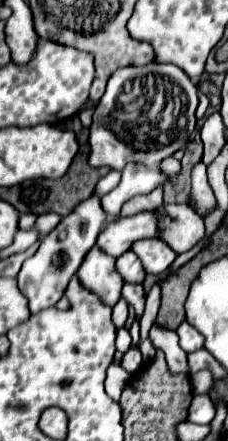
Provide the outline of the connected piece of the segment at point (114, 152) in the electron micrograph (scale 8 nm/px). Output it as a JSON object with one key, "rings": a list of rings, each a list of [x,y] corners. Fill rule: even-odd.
{"rings":[[[151,62],[145,66],[119,68],[117,72],[111,74],[107,90],[93,114],[93,122],[89,128],[89,146],[91,146],[89,166],[91,168],[109,166],[113,170],[123,170],[127,162],[141,162],[151,168],[159,166],[167,156],[171,156],[189,142],[189,136],[195,130],[197,104],[199,96],[195,84],[175,64]],[[149,82],[153,82],[155,88],[163,88],[163,92],[171,92],[171,98],[165,98],[165,102],[169,102],[169,120],[165,120],[165,124],[151,124],[149,120],[141,122],[143,108],[139,110],[133,102],[129,104],[127,94],[141,94],[141,86],[147,86]]]}

